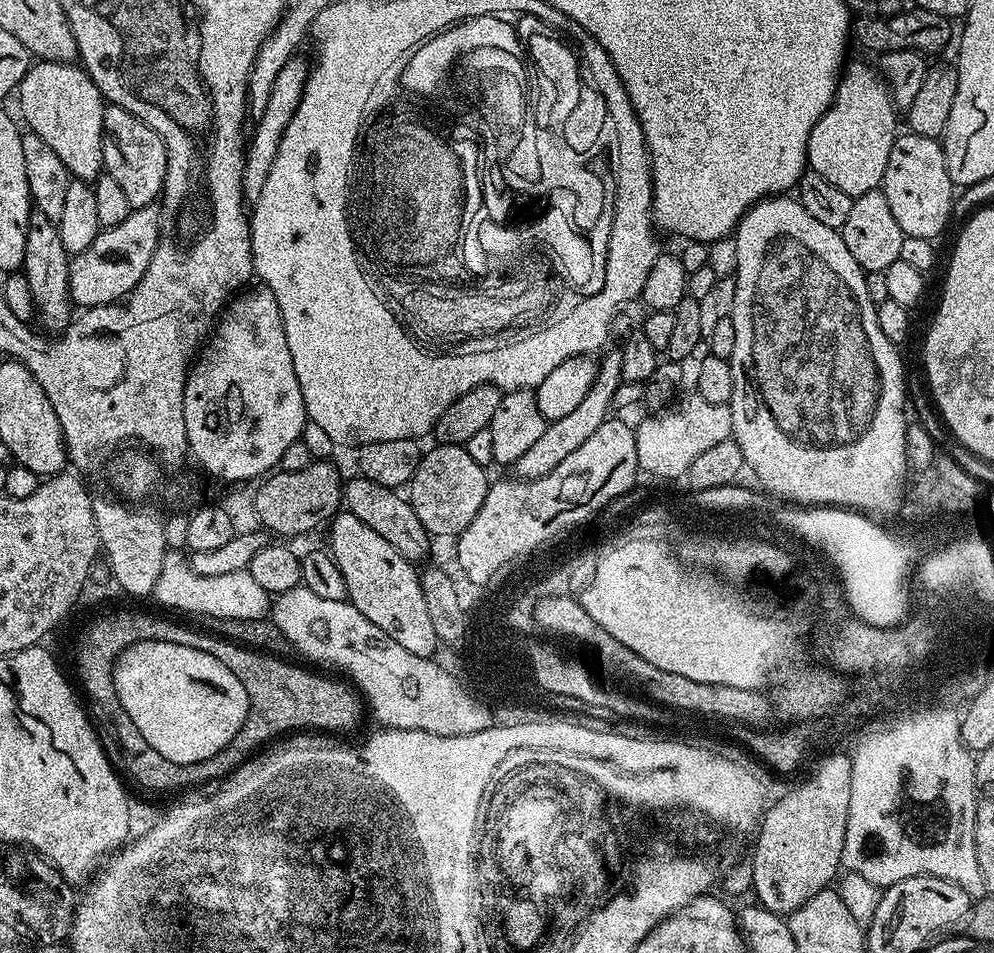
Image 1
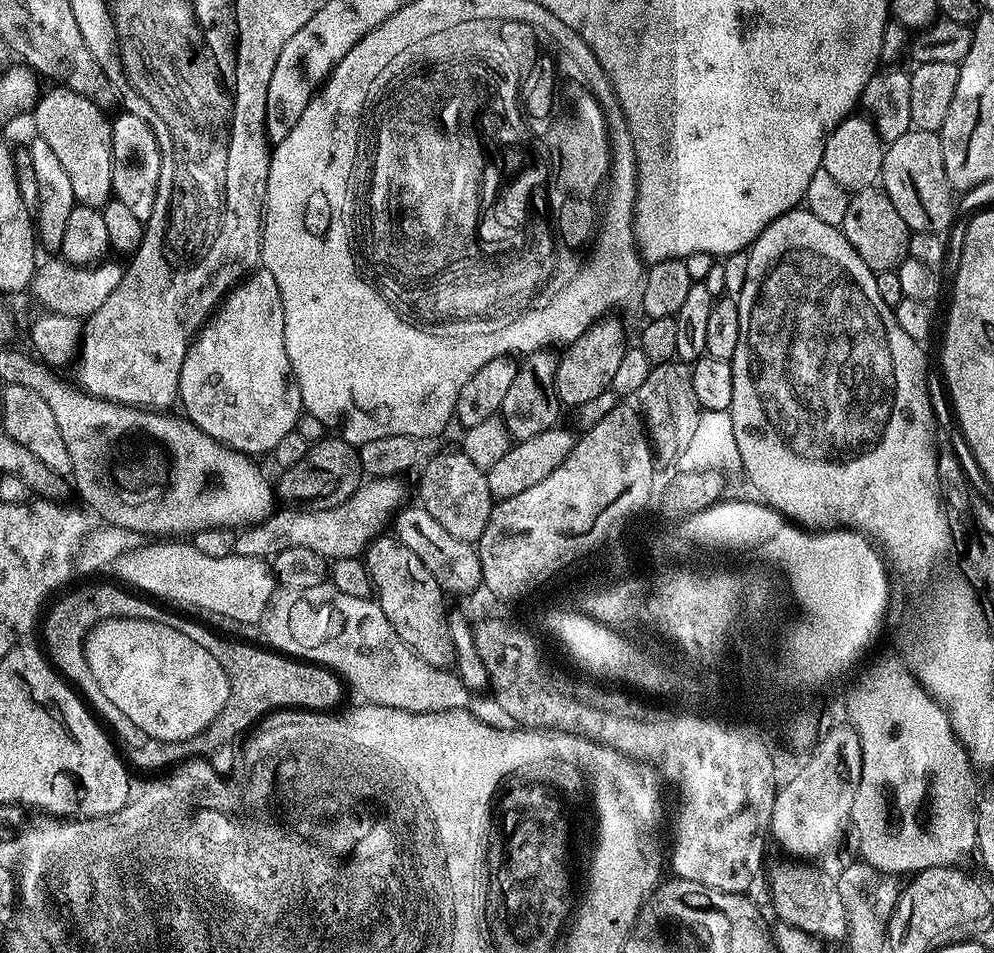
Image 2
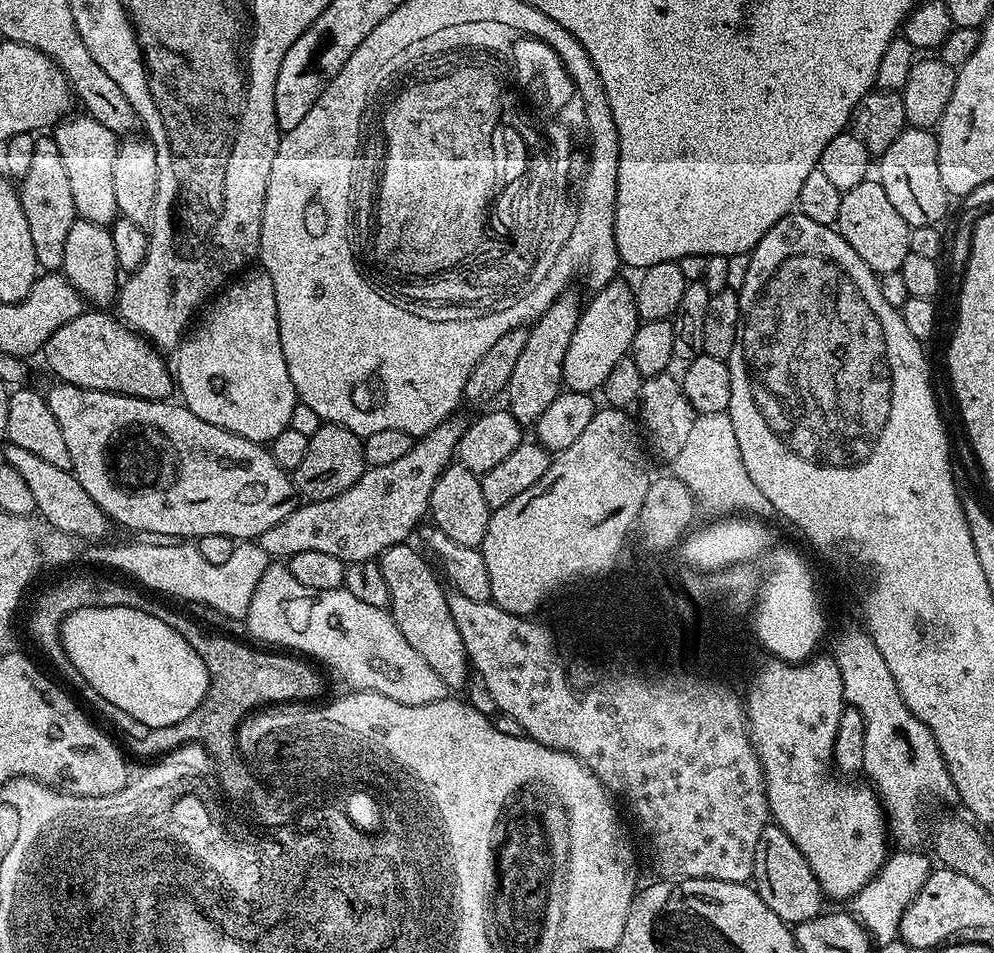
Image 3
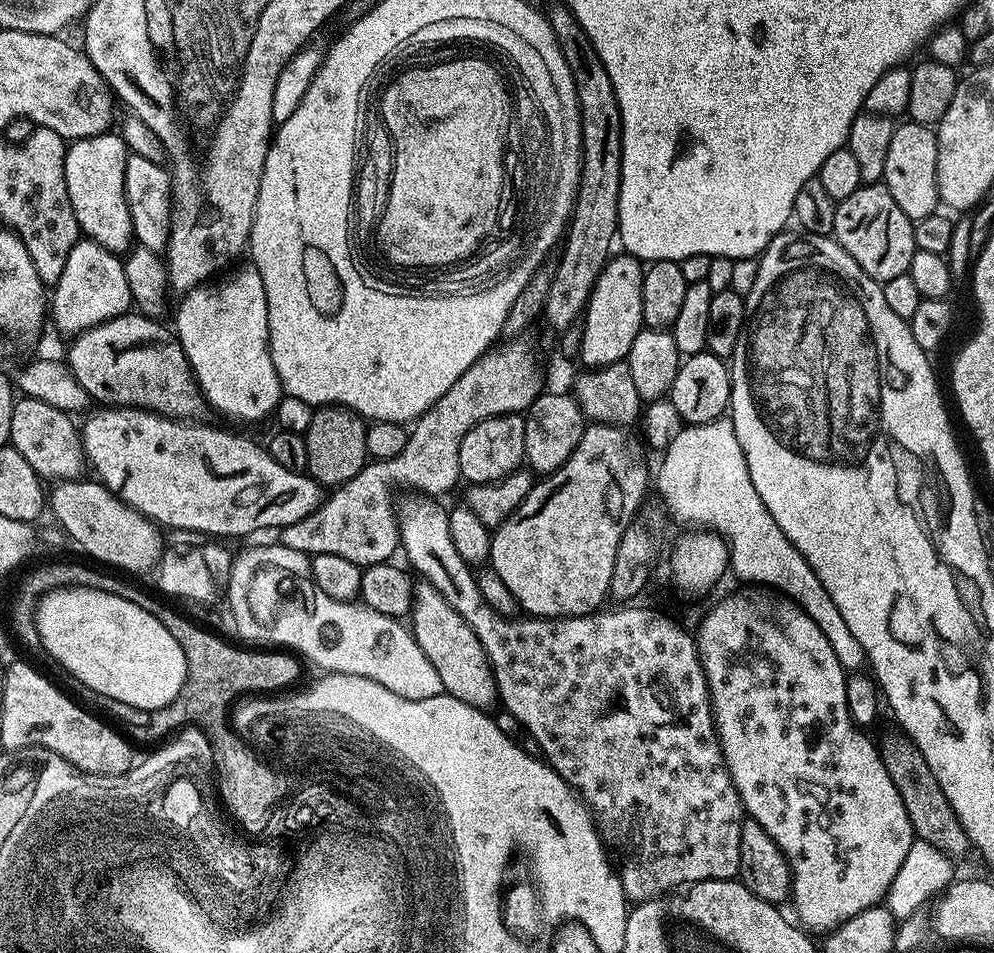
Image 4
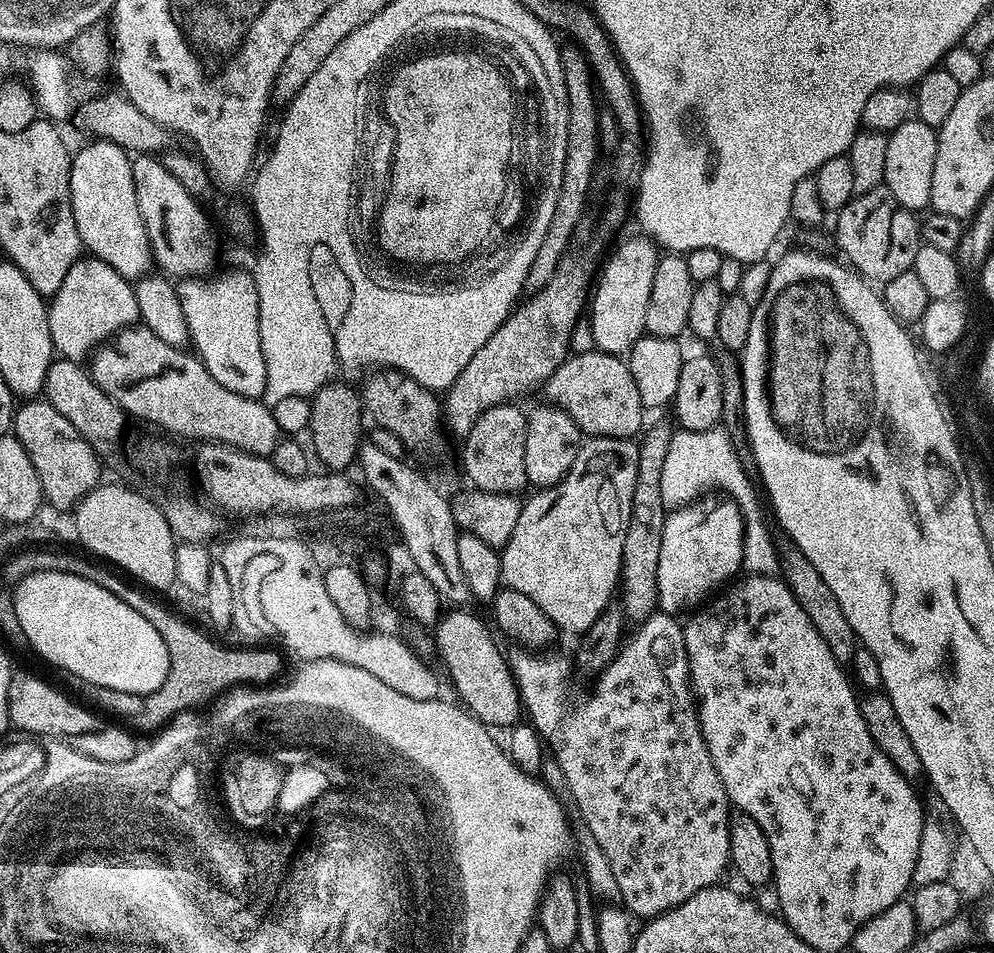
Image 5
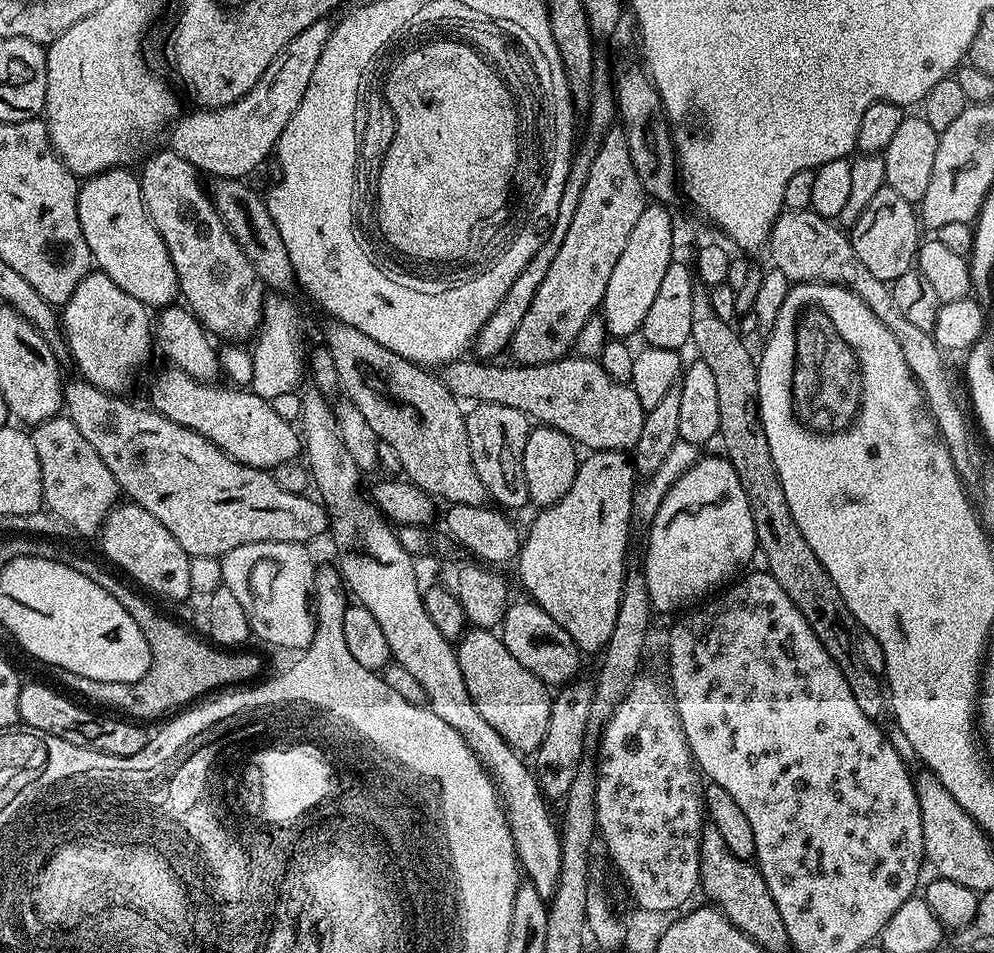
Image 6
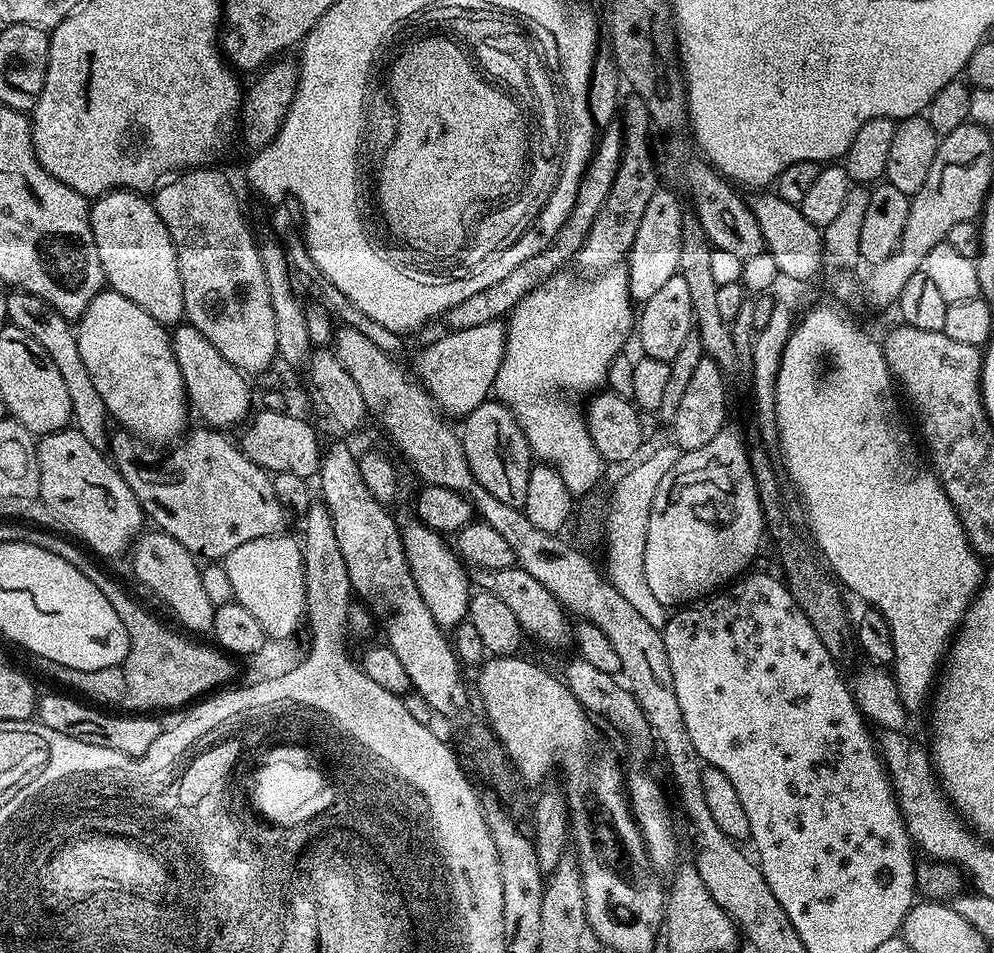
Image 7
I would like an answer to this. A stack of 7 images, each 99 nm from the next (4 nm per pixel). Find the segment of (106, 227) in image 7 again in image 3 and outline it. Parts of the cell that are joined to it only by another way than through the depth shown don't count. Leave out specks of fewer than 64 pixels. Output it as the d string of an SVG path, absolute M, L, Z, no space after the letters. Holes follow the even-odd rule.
M79 115L65 118L55 125L54 139L70 178L70 194L74 194L77 217L108 226L118 216L118 198L114 198L114 154L118 138L91 116Z

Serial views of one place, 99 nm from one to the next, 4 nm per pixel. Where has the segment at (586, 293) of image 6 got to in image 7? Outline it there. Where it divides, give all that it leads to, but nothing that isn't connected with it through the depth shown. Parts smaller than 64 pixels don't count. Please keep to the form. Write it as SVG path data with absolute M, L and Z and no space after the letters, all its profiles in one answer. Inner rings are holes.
M632 94L629 97L622 108L624 153L620 158L614 184L610 186L610 194L598 210L598 216L594 218L588 237L582 242L574 261L575 267L580 267L584 274L608 272L627 257L634 242L634 234L638 234L638 225L642 223L642 214L646 214L646 205L658 191L654 152L650 144L648 148L648 111L639 96Z

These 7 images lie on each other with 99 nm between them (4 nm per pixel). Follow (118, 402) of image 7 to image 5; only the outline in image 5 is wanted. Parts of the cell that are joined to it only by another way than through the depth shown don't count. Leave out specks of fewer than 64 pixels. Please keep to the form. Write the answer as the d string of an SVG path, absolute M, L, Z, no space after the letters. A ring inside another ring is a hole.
M88 254L70 266L62 286L50 298L48 321L53 349L63 359L84 362L117 332L139 321L134 287L114 266Z

